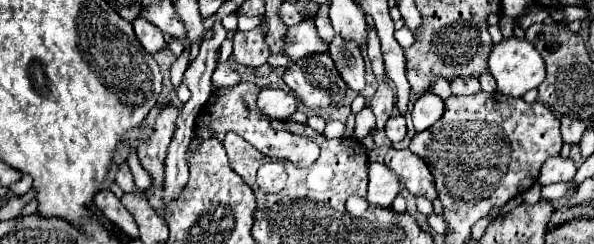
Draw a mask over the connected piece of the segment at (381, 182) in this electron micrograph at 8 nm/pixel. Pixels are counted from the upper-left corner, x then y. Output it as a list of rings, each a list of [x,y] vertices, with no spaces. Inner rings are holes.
[[[384,163],[368,165],[368,203],[378,207],[390,207],[400,193],[400,181]]]

